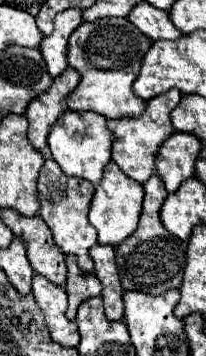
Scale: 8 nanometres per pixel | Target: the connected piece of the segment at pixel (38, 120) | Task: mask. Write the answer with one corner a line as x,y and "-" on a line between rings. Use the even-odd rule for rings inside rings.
68,67
62,75
58,75
52,81
48,91
44,91
42,95
38,95
36,99
30,101
30,105
26,109
26,117
30,121
28,139
30,139
32,147
36,147
38,151
46,149
46,145
48,145
46,137
50,133
50,127
64,111
68,111
66,97
78,85
78,81
80,81
80,73
74,71
72,67

